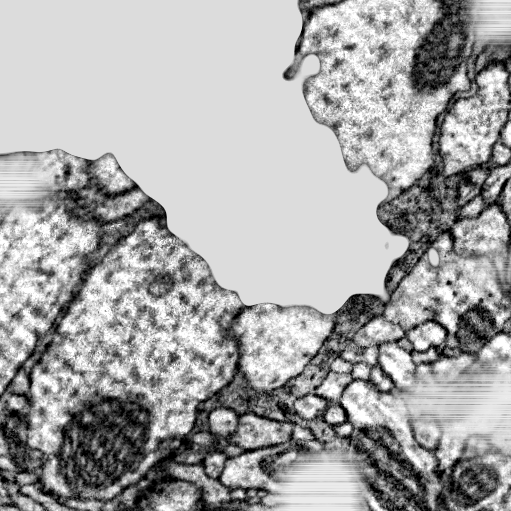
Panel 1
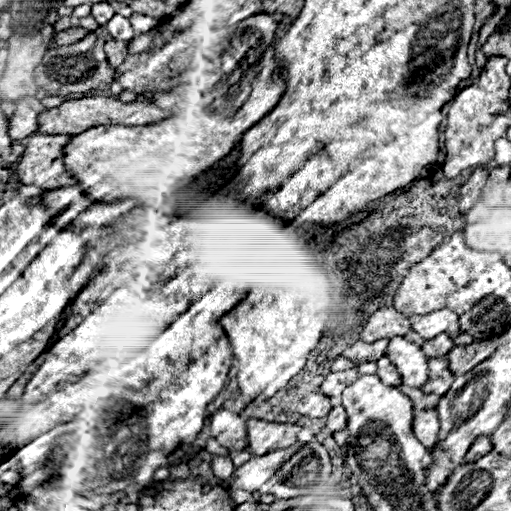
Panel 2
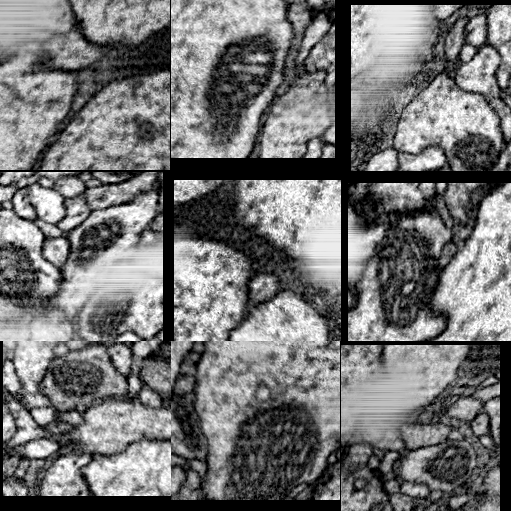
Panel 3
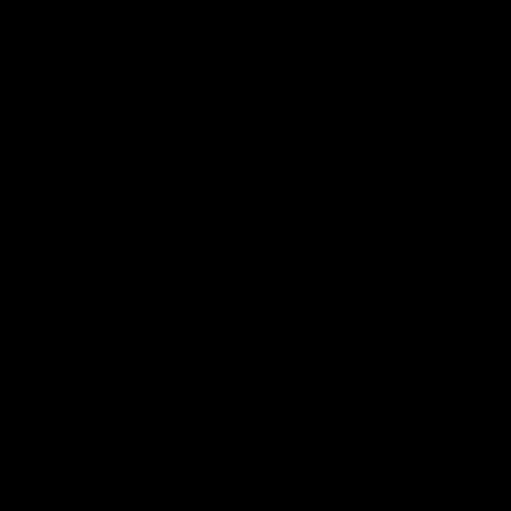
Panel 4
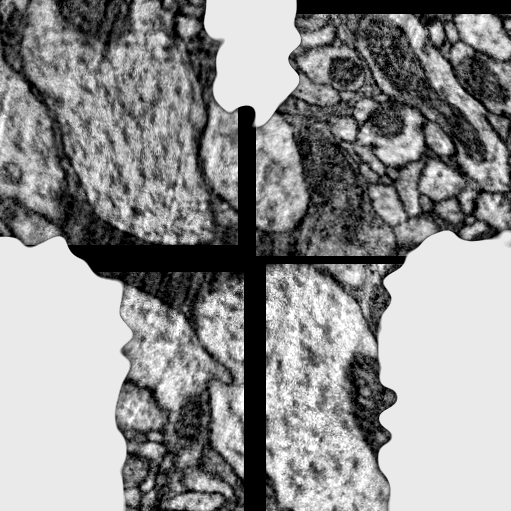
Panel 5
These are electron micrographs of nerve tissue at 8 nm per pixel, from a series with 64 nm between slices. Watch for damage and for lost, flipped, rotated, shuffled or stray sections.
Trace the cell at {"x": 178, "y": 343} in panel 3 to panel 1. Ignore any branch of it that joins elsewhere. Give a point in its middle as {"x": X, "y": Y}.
{"x": 13, "y": 287}

